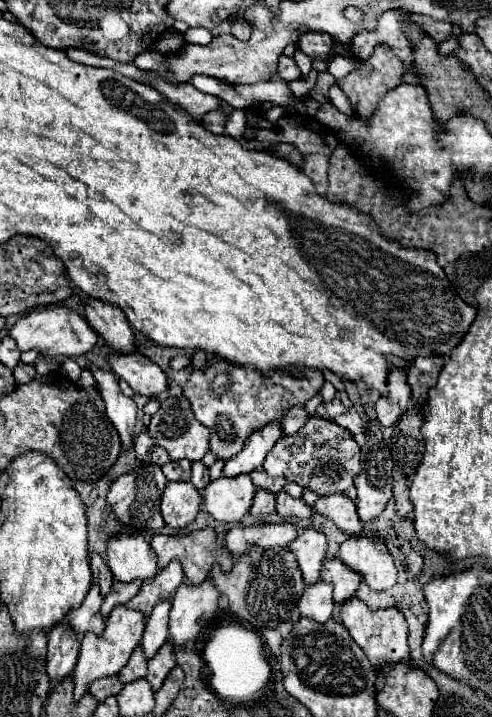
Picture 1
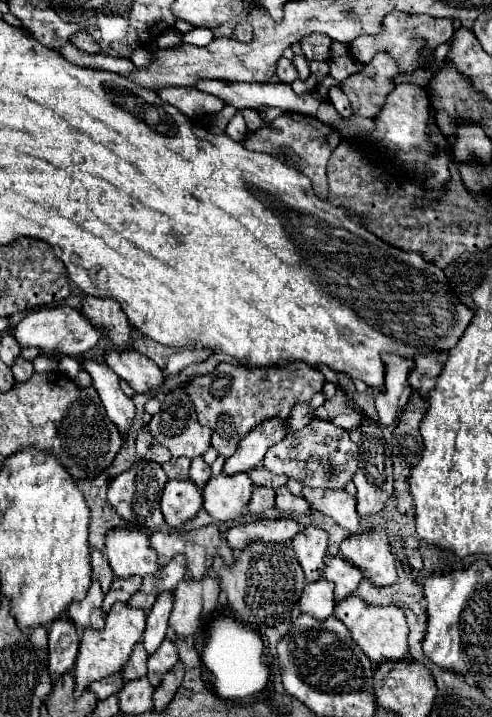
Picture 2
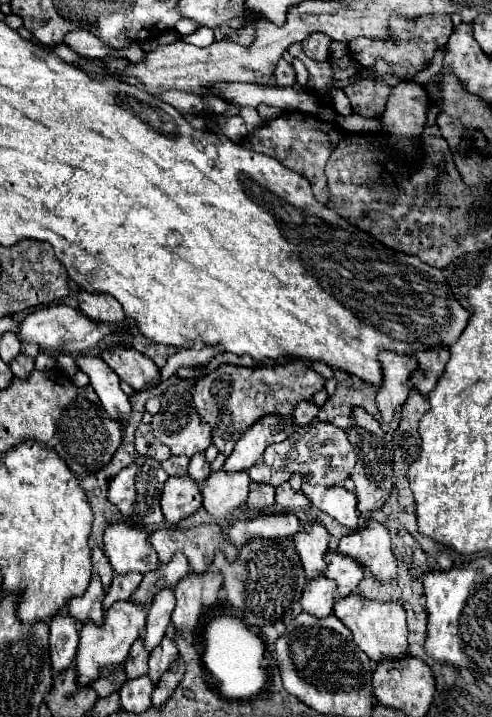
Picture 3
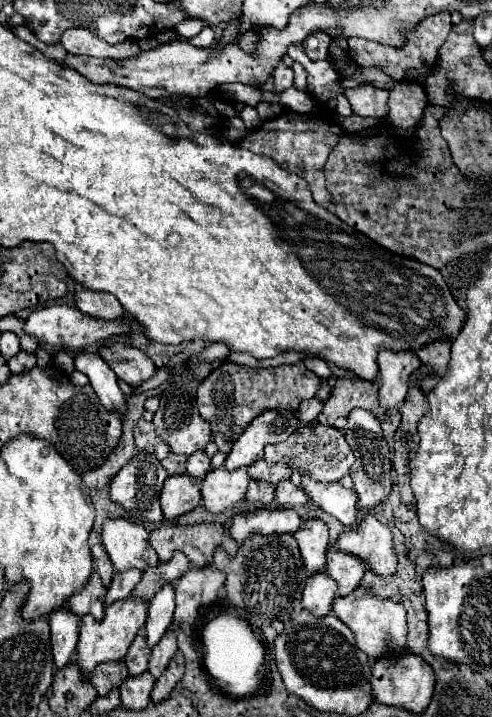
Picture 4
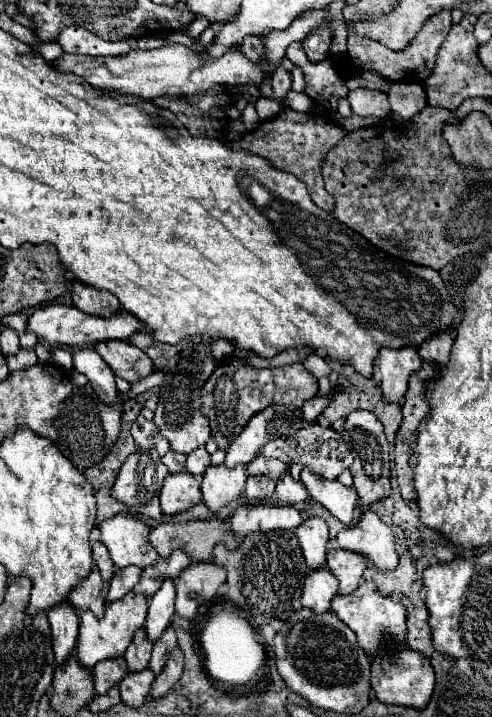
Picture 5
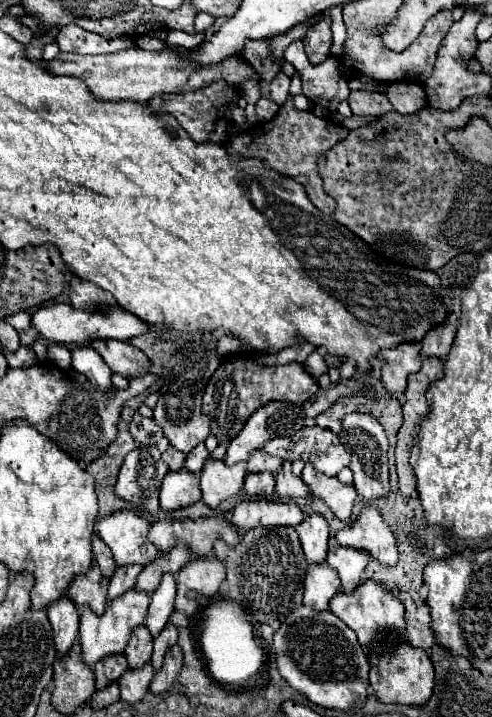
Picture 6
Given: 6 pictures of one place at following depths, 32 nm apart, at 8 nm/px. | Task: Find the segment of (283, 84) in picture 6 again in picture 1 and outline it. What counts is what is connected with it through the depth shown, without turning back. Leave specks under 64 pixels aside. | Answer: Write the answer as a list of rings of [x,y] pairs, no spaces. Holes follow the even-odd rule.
[[[286,54],[280,56],[280,62],[278,62],[278,74],[280,74],[280,78],[286,80],[286,82],[298,80],[298,78],[302,76],[302,74],[300,74],[300,68],[298,68],[296,62],[294,62],[294,58],[290,58],[290,56],[286,56]]]

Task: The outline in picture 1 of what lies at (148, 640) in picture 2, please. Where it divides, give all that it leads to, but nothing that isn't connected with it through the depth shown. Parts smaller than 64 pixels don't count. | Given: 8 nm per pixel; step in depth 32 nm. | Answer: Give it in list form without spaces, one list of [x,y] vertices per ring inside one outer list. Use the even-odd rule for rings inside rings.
[[[162,600],[160,604],[154,606],[150,620],[146,622],[146,630],[144,630],[144,638],[142,638],[142,650],[144,650],[144,656],[148,660],[168,640],[168,612],[170,612],[170,602]]]

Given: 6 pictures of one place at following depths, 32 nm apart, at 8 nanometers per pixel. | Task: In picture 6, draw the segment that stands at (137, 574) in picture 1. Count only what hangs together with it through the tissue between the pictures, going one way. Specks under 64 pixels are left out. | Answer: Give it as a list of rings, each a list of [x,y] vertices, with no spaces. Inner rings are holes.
[[[130,510],[114,512],[112,516],[102,518],[102,522],[98,522],[96,528],[104,544],[112,550],[114,562],[118,566],[124,564],[146,566],[150,564],[150,560],[158,556],[158,550],[148,540],[150,524]]]

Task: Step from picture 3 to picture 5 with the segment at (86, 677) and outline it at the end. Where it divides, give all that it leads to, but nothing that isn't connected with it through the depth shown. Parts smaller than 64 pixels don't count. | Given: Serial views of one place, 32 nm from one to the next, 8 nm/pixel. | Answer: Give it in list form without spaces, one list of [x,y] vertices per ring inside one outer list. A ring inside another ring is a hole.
[[[132,592],[120,600],[114,600],[112,604],[106,604],[106,612],[102,620],[96,620],[92,612],[84,612],[80,616],[80,636],[78,636],[78,650],[76,650],[78,662],[86,666],[86,670],[92,670],[96,662],[124,656],[126,648],[134,638],[134,632],[144,626],[146,612],[148,612],[146,596],[138,596]]]

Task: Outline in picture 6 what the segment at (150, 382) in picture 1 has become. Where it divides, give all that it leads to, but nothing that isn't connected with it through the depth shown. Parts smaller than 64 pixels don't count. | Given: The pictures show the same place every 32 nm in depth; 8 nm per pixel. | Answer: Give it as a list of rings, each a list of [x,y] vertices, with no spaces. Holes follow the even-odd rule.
[[[96,340],[92,342],[94,350],[104,358],[104,362],[110,366],[112,372],[122,374],[124,378],[136,378],[148,374],[148,368],[152,366],[148,356],[132,346],[130,342],[118,342],[118,340]]]

